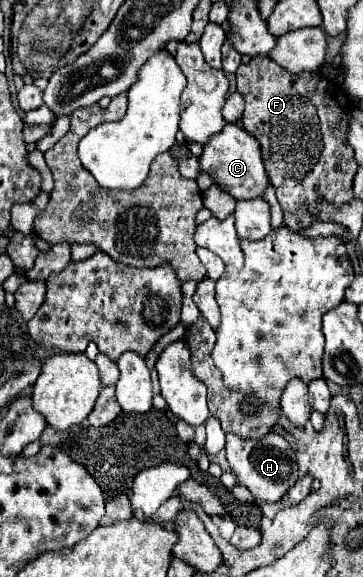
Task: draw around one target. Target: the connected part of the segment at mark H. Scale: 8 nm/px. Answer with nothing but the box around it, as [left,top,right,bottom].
[227,433,297,503]

